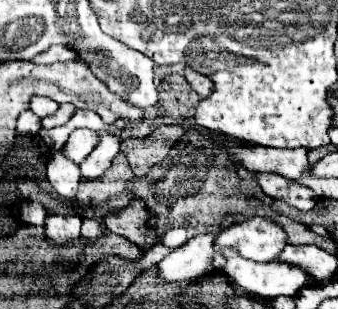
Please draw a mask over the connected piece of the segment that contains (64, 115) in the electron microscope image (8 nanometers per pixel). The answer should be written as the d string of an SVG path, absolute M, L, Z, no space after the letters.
M71 103L61 104L58 110L52 115L44 118L41 121L43 129L52 129L54 127L62 126L68 122L76 111L76 107Z

